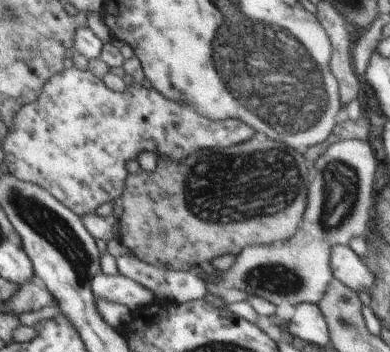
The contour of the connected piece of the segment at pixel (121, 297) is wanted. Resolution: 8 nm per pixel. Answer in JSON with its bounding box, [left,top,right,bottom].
[91,272,156,313]

